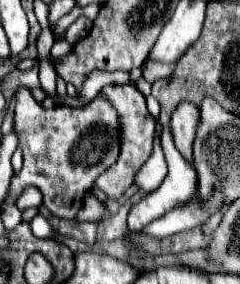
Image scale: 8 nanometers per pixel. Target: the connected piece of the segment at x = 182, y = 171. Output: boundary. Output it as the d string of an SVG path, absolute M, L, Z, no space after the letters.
M169 125L162 131L161 145L168 167L167 178L163 180L163 184L161 184L155 192L151 192L147 198L143 198L139 204L135 204L135 206L131 208L131 212L129 212L127 217L127 226L131 232L141 232L149 222L153 222L153 220L157 220L159 216L163 216L165 212L173 210L179 202L187 202L191 196L195 196L195 190L197 190L195 170L193 170L193 166L187 164L187 160L183 160L181 154L177 152Z

